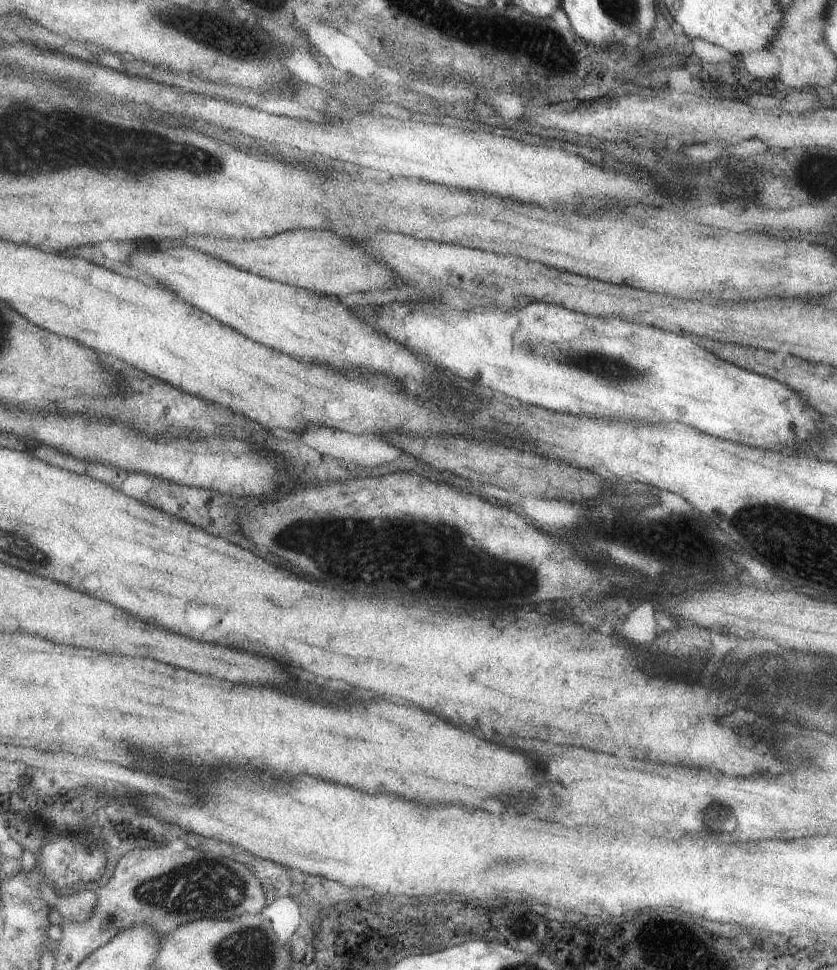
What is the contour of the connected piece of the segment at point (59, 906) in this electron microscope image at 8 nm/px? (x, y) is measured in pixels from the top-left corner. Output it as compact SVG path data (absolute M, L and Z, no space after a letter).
M87 888L69 896L58 895L58 901L54 908L67 922L84 923L87 922L95 912L98 891Z

